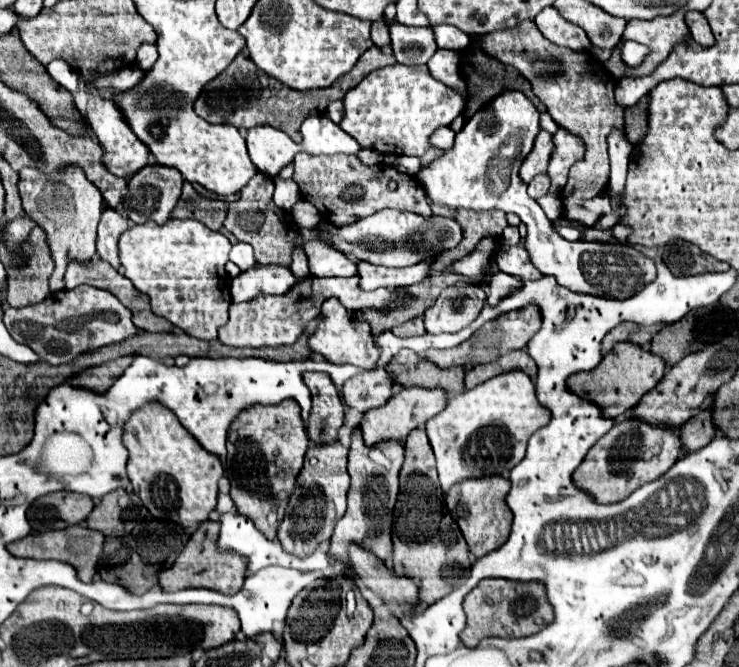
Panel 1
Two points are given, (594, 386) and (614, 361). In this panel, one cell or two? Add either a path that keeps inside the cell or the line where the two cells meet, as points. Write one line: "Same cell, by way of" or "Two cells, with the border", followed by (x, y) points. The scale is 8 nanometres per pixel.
Same cell, by way of (601, 372)

